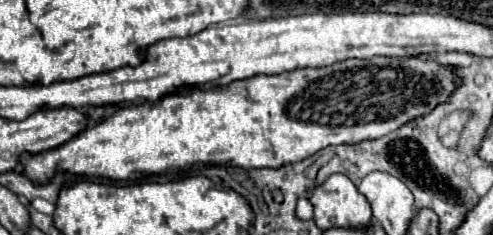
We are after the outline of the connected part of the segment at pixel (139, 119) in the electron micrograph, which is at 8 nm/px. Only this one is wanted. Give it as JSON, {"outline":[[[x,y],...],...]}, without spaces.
{"outline":[[[370,57],[370,59],[346,59],[328,67],[304,67],[304,69],[294,69],[288,73],[280,73],[280,75],[256,75],[250,79],[242,79],[242,81],[234,81],[230,85],[224,87],[212,87],[212,89],[194,89],[190,93],[174,93],[168,97],[162,97],[156,103],[142,103],[142,105],[128,105],[128,107],[120,107],[116,109],[110,117],[106,117],[102,123],[84,129],[82,133],[78,133],[74,139],[70,139],[68,143],[64,143],[58,149],[52,151],[44,151],[40,155],[22,155],[22,163],[24,163],[24,175],[30,177],[36,183],[46,183],[56,171],[68,171],[68,173],[76,173],[76,175],[90,175],[90,177],[104,177],[104,179],[138,179],[138,171],[144,175],[154,175],[154,173],[166,173],[166,171],[186,171],[192,165],[232,165],[232,167],[244,167],[244,169],[252,169],[252,167],[282,167],[282,165],[290,165],[290,163],[298,163],[306,157],[312,157],[314,153],[318,153],[324,147],[330,145],[354,145],[354,143],[362,143],[362,141],[372,141],[378,137],[384,137],[386,133],[400,129],[402,125],[406,125],[406,121],[414,121],[414,117],[424,117],[426,113],[430,113],[430,109],[434,109],[434,105],[442,105],[450,99],[450,95],[462,85],[462,77],[456,75],[454,67],[442,65],[438,61],[432,59],[420,59],[420,57]]]}

